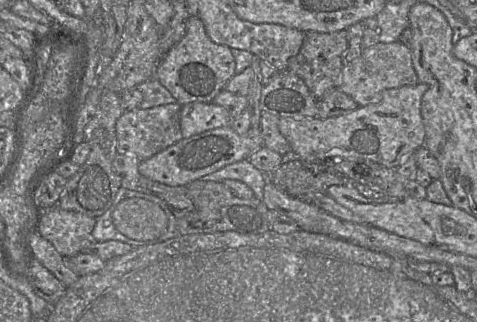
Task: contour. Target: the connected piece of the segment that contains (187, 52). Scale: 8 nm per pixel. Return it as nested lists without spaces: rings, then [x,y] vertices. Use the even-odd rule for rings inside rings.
[[[190,16],[184,36],[163,56],[154,77],[180,105],[193,102],[211,102],[236,74],[235,65],[231,48],[214,43],[206,34],[202,21],[196,16]]]

